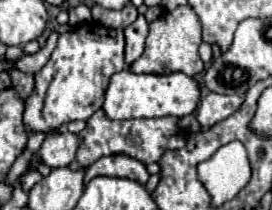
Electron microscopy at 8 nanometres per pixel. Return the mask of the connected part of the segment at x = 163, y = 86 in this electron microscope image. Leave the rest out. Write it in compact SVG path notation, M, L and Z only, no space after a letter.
M122 70L110 78L104 94L102 110L110 120L132 120L132 118L160 118L160 116L186 116L192 114L200 100L198 82L182 72L156 76L156 74L132 74Z

